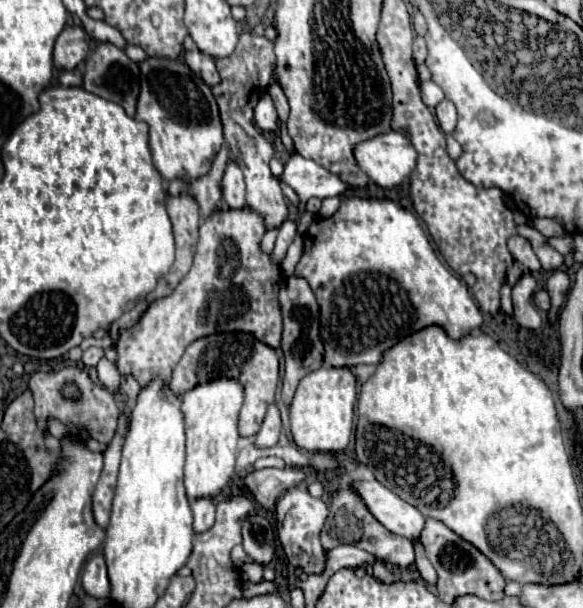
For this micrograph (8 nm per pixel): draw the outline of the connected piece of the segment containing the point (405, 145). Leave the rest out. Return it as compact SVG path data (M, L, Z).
M388 131L384 135L378 135L376 139L372 141L364 141L356 147L354 151L356 155L356 161L360 165L360 169L380 187L384 189L390 189L390 187L396 187L400 185L404 179L408 179L416 167L416 159L418 159L418 153L416 149L412 147L410 139L404 135L404 133L398 133L398 131Z

